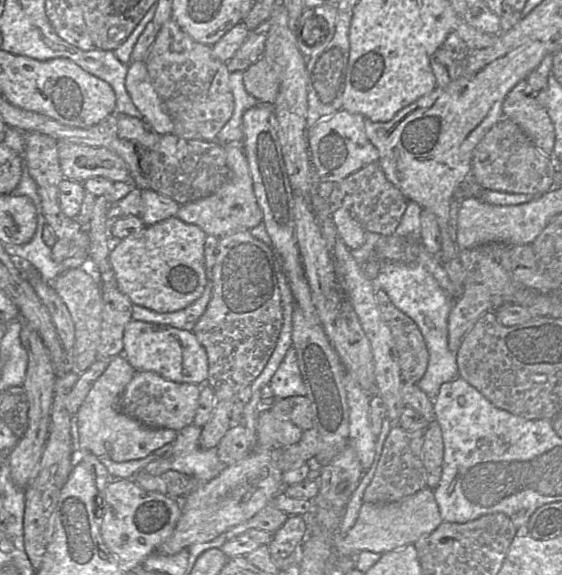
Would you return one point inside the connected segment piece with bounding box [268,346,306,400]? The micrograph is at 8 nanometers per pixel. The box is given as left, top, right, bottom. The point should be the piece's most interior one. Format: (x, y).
(286, 382)

